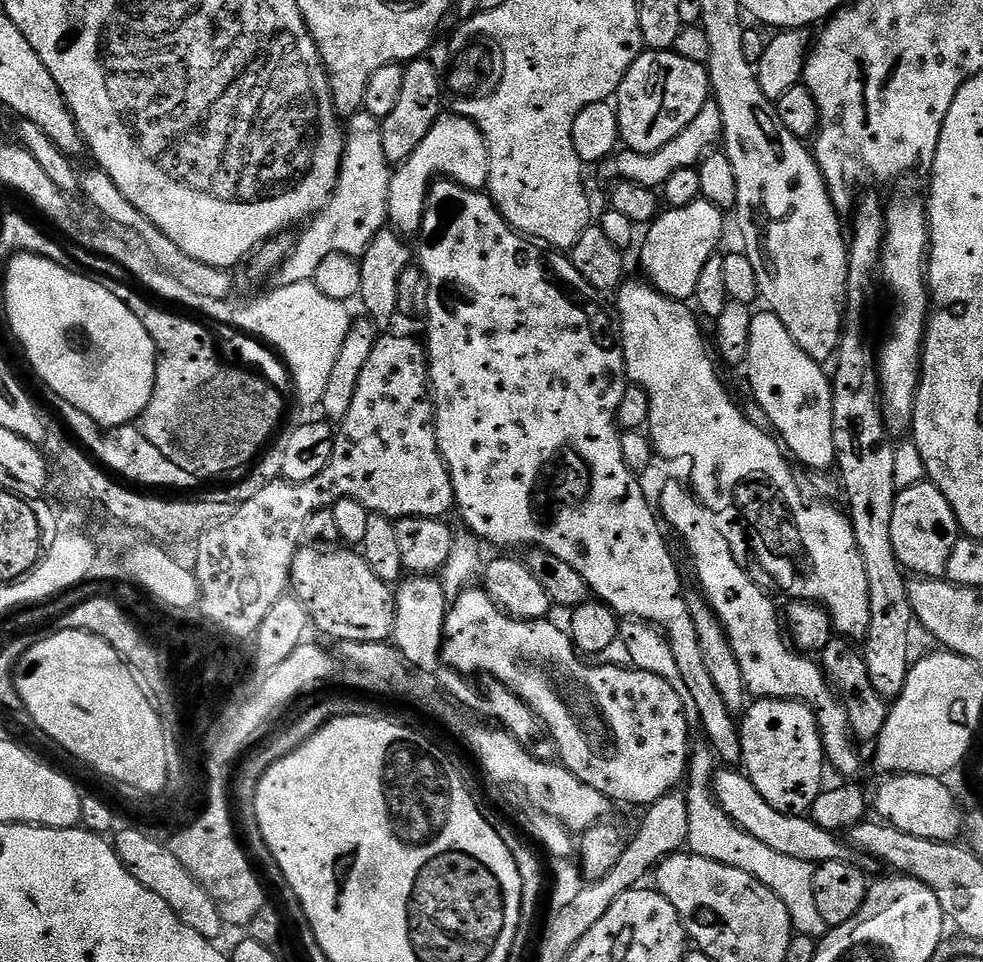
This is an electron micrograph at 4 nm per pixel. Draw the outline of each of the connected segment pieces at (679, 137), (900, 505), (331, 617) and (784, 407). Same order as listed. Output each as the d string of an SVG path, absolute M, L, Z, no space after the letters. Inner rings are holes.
M709 102L702 106L702 110L698 110L698 115L694 117L694 122L690 122L690 126L686 126L686 130L682 130L670 142L666 142L666 146L662 146L662 150L651 152L650 154L638 154L627 150L620 150L611 158L603 161L602 169L609 176L609 181L615 182L619 179L629 180L638 186L646 186L653 190L663 189L664 183L670 178L670 174L675 174L678 170L686 170L687 168L695 168L700 161L713 151L714 143L718 140L718 109L715 103Z
M921 482L897 491L894 502L894 519L890 522L890 542L894 542L894 554L901 568L920 578L940 578L947 573L950 550L954 550L957 540L961 539L960 523L956 521L950 502L931 482Z
M304 546L293 559L291 591L307 605L311 623L325 632L333 642L374 642L392 640L396 617L396 593L364 560L359 551L348 546L333 546L327 550Z
M761 310L753 315L750 322L747 368L748 384L752 387L751 399L766 414L769 425L773 429L776 427L775 435L782 441L783 447L793 457L796 455L806 467L820 472L816 474L824 474L828 467L831 469L836 462L832 425L834 402L832 381L829 373L824 373L825 365L810 358L810 354L806 354L806 350L790 338L790 330L782 326L773 312Z

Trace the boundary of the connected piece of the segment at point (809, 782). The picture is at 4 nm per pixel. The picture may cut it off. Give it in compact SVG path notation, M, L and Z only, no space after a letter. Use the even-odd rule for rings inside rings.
M756 698L745 707L739 726L742 768L750 782L754 782L758 794L762 794L774 810L787 816L811 813L812 804L820 797L820 783L826 769L815 712L798 700Z

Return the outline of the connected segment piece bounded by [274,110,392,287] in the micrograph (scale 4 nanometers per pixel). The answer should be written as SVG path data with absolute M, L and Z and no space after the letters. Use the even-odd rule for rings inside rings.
M358 110L347 119L343 162L336 188L323 211L303 229L305 232L295 241L291 255L276 270L277 287L315 279L319 263L329 254L363 256L366 246L387 225L392 168L382 147L380 125L379 119L368 110Z

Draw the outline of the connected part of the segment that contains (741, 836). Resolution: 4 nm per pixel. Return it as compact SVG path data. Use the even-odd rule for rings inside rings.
M693 747L690 752L690 763L686 773L686 795L688 797L688 813L690 814L690 830L687 847L692 855L710 858L719 864L734 866L738 870L746 870L762 886L774 893L786 906L792 919L793 929L801 936L823 938L830 929L822 919L822 913L814 899L814 868L806 862L798 862L798 858L786 858L786 854L777 854L763 842L758 842L746 830L742 830L721 808L716 805L712 795L712 773L718 767L718 761L711 747Z

